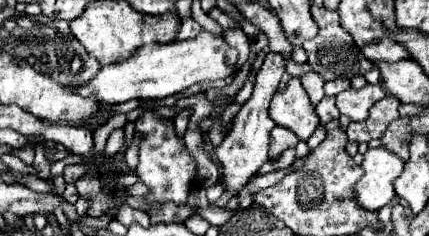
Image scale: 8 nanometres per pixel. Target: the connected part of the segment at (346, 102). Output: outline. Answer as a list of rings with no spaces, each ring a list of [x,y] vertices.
[[[366,85],[360,91],[348,89],[336,97],[336,107],[342,115],[346,115],[350,121],[364,121],[368,117],[368,109],[384,99],[386,91],[380,85]]]

